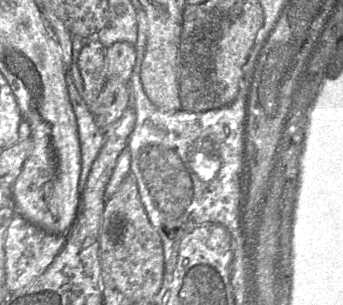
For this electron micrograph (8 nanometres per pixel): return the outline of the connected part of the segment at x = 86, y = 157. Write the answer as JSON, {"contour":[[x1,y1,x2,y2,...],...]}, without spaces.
{"contour":[[70,69,66,71,65,80,79,135,81,152,79,191,81,194,88,180,92,165,103,147,105,135,104,131,96,125,89,107,77,90]]}

